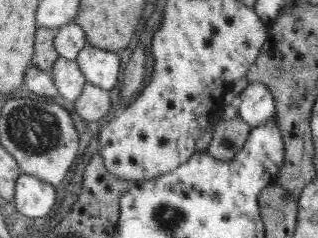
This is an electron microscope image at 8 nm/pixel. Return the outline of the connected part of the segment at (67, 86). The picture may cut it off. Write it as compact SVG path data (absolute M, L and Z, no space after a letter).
M59 56L55 59L49 74L51 74L51 78L53 78L61 97L65 97L65 99L73 103L79 99L79 95L83 91L83 85L87 81L81 70L78 69L76 61Z

